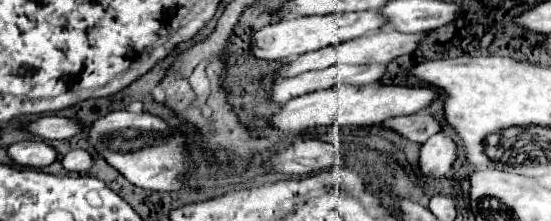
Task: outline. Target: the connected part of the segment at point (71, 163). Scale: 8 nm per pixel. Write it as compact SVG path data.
M72 150L64 156L62 166L72 172L86 172L92 166L92 154L86 150Z

